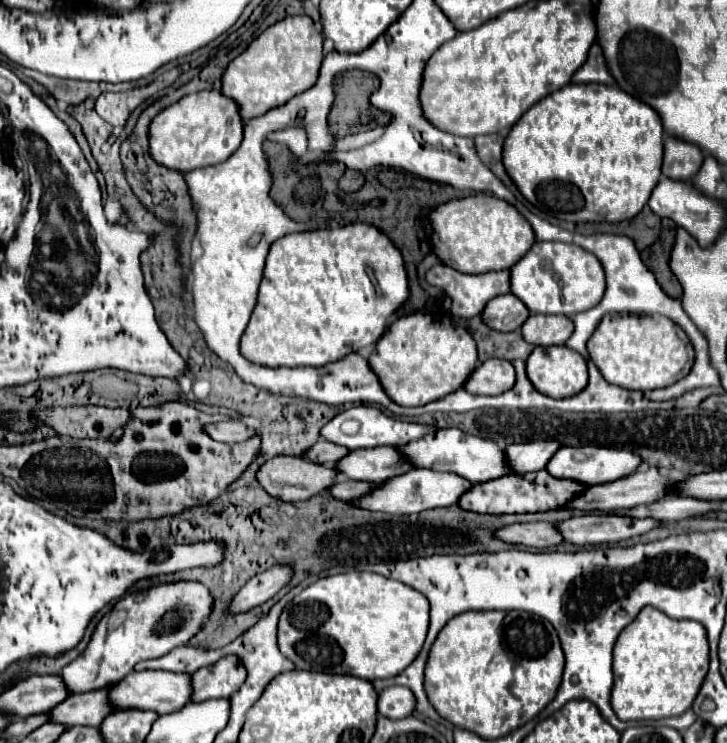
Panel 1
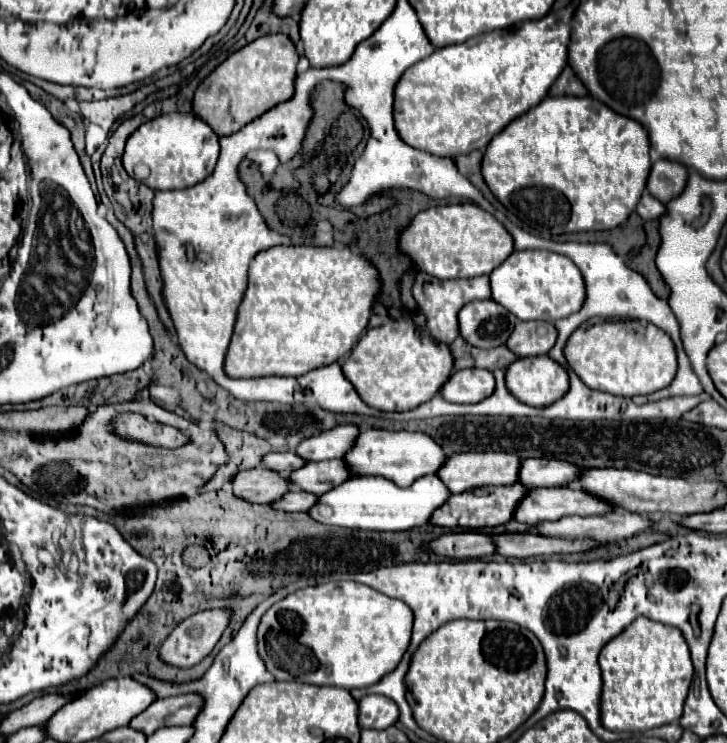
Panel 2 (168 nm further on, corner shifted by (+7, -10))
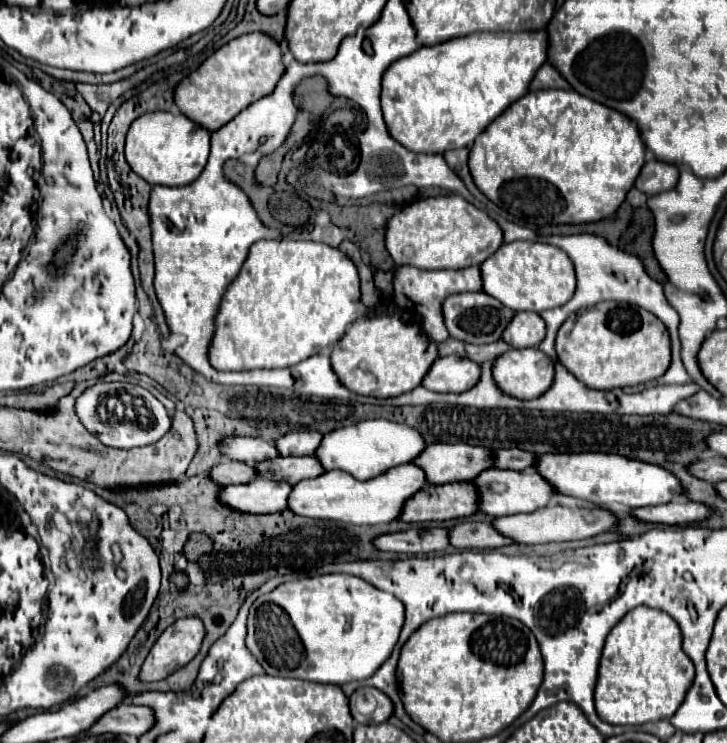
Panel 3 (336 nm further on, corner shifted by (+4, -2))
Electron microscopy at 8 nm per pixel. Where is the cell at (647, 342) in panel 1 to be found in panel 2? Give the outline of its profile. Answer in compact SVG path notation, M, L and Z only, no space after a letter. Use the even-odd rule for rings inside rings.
M637 318L587 320L571 334L563 352L569 368L585 386L615 396L651 394L669 386L677 372L677 354L671 338L651 322Z

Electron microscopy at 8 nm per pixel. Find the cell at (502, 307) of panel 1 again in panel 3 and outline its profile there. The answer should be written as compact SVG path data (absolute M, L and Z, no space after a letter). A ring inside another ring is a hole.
M470 292L470 294L454 294L444 302L444 320L452 338L470 344L490 344L500 340L504 328L514 318L514 312L506 308L502 302L492 298L486 292Z

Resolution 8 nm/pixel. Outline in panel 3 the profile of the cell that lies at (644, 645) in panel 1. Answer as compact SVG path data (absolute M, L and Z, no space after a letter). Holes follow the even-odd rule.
M638 606L608 634L594 692L596 712L608 724L640 726L672 718L694 682L694 664L682 650L682 634L666 612Z

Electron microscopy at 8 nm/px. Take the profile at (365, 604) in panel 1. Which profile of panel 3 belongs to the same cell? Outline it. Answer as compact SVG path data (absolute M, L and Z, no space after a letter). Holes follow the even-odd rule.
M324 574L280 584L270 594L260 596L248 616L246 644L258 658L266 674L282 678L300 678L324 684L344 684L364 680L382 666L392 654L404 626L404 604L388 592L374 588L370 582L350 574Z

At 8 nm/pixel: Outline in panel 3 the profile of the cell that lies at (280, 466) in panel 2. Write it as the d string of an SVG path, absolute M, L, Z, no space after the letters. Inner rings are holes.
M230 438L222 444L226 454L230 454L230 460L246 462L250 466L258 466L264 460L272 460L280 456L274 442L266 442L260 438ZM232 452L238 452L232 456Z

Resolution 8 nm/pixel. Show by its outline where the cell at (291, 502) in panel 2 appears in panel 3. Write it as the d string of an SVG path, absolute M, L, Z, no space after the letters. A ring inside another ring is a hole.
M254 478L250 484L226 486L220 498L226 506L252 514L270 514L288 508L288 496L292 486L288 482L270 482L266 478Z

